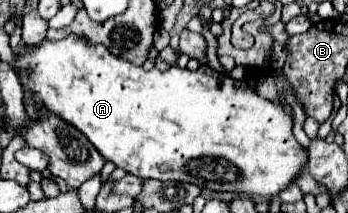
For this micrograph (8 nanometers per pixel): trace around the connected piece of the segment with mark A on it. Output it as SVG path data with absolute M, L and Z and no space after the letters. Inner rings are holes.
M70 35L62 41L44 41L42 45L36 45L30 49L30 53L26 53L24 57L18 57L16 61L16 69L20 75L26 75L26 87L32 89L36 93L34 101L32 103L24 103L26 105L26 113L28 117L36 117L40 107L48 109L50 113L56 113L60 115L66 123L78 127L88 139L90 143L102 153L104 159L112 161L116 167L122 167L126 169L128 173L132 175L138 175L140 179L158 179L158 181L184 181L184 183L194 183L198 187L208 187L212 191L234 191L234 193L246 193L246 195L252 195L252 197L272 197L272 195L278 195L280 191L284 191L288 185L292 185L292 181L306 169L306 149L302 145L298 145L298 141L294 139L292 135L292 117L286 113L286 109L278 103L278 101L268 101L268 99L262 99L254 89L250 89L250 85L246 81L234 81L230 75L222 75L214 69L210 69L206 63L200 63L200 67L196 71L190 71L190 69L180 69L178 65L172 65L168 71L160 73L158 69L150 69L150 71L144 71L142 67L134 67L134 65L126 65L126 59L120 59L116 55L112 55L108 49L104 49L104 45L96 45L96 43L90 43L90 41L84 41L76 35ZM28 67L32 69L32 73L28 75ZM216 163L230 163L234 167L240 169L240 179L234 181L234 183L224 183L224 181L210 181L210 179L204 179L200 175L202 167L206 169L208 165L216 167Z

